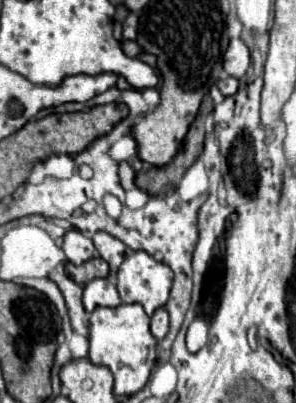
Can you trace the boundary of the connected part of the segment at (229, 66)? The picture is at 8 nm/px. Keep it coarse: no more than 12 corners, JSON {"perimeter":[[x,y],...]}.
{"perimeter":[[231,40],[223,70],[241,78],[251,64],[243,40]]}

